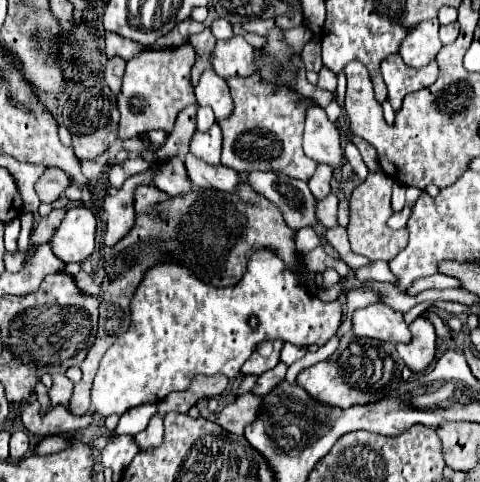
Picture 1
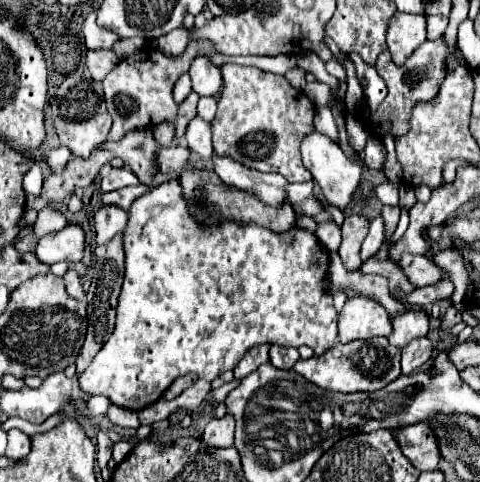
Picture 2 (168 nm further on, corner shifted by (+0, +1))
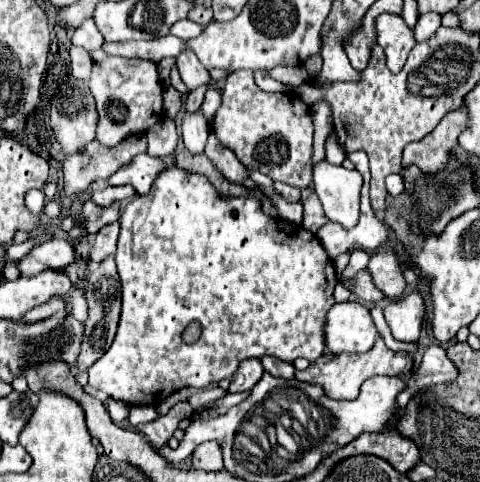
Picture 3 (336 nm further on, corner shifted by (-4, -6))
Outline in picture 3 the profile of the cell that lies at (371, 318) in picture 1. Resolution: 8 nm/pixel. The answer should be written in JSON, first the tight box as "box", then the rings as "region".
{"box":[327,300,379,354],"region":[[[349,300],[343,304],[335,304],[331,308],[331,314],[327,314],[327,350],[331,354],[361,354],[367,352],[369,348],[373,348],[375,340],[379,338],[379,332],[375,328],[375,322],[371,318],[371,312],[367,306]]]}

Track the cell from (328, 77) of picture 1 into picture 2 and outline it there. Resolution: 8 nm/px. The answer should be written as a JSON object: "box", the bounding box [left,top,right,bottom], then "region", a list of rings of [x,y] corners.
{"box":[303,81,329,105],"region":[[[315,81],[315,83],[307,83],[307,87],[303,91],[307,93],[307,97],[311,97],[311,101],[315,105],[327,105],[327,101],[329,101],[329,91],[327,89],[329,87],[325,83]]]}

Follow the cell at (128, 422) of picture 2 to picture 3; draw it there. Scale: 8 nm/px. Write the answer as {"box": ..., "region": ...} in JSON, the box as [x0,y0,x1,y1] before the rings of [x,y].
{"box":[135,402,193,450],"region":[[[179,402],[165,416],[161,416],[149,424],[141,424],[135,430],[139,434],[143,434],[143,438],[149,440],[155,450],[159,450],[159,446],[165,444],[173,436],[173,432],[179,428],[179,422],[189,418],[191,414],[193,414],[193,406],[189,402]]]}

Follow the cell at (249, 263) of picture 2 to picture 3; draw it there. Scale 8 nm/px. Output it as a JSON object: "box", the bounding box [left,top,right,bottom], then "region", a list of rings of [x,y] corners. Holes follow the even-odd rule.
{"box":[87,166,337,406],"region":[[[177,166],[167,168],[159,180],[155,180],[155,188],[147,196],[137,196],[133,202],[129,202],[121,214],[121,234],[119,234],[119,244],[117,244],[117,254],[115,262],[119,268],[119,278],[121,278],[121,288],[123,288],[123,308],[121,308],[121,320],[117,328],[117,336],[111,344],[111,348],[87,370],[89,372],[89,386],[105,392],[117,402],[123,402],[125,406],[157,406],[161,404],[171,392],[177,392],[183,386],[193,386],[193,388],[207,388],[211,382],[219,382],[223,378],[231,378],[241,360],[247,358],[263,358],[263,356],[275,356],[287,362],[293,362],[295,358],[303,356],[309,362],[319,360],[325,354],[325,322],[327,322],[327,312],[335,304],[333,300],[333,288],[337,284],[337,274],[331,258],[327,252],[321,248],[321,242],[317,240],[315,234],[305,230],[303,226],[291,224],[287,220],[273,220],[263,214],[259,200],[255,198],[221,198],[217,190],[209,184],[207,178],[187,174]],[[199,322],[201,324],[201,336],[197,342],[187,344],[183,342],[183,330],[191,324]]]}

